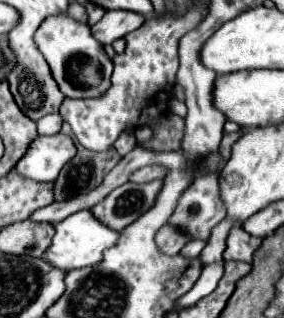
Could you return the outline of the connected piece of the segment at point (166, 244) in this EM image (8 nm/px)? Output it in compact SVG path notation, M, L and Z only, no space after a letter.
M163 225L163 227L159 229L159 233L155 235L155 243L157 243L159 251L165 253L165 255L169 255L169 257L177 255L187 241L189 241L189 239L187 239L185 233L181 233L179 229L169 227L169 225Z

